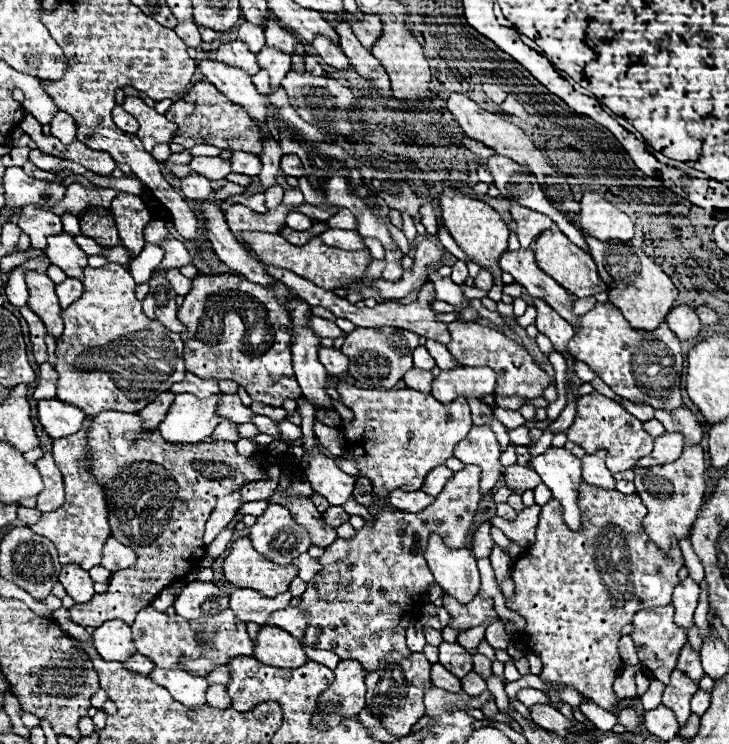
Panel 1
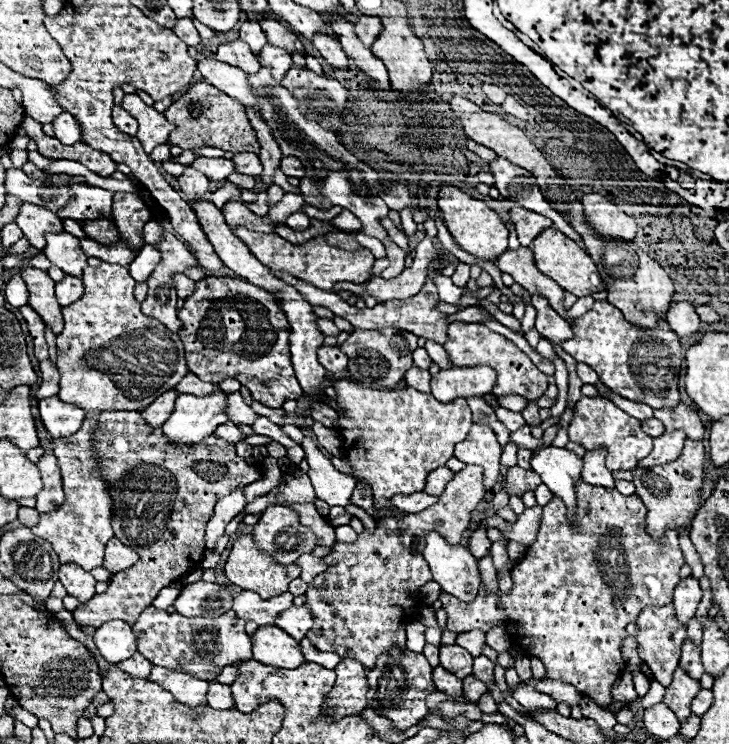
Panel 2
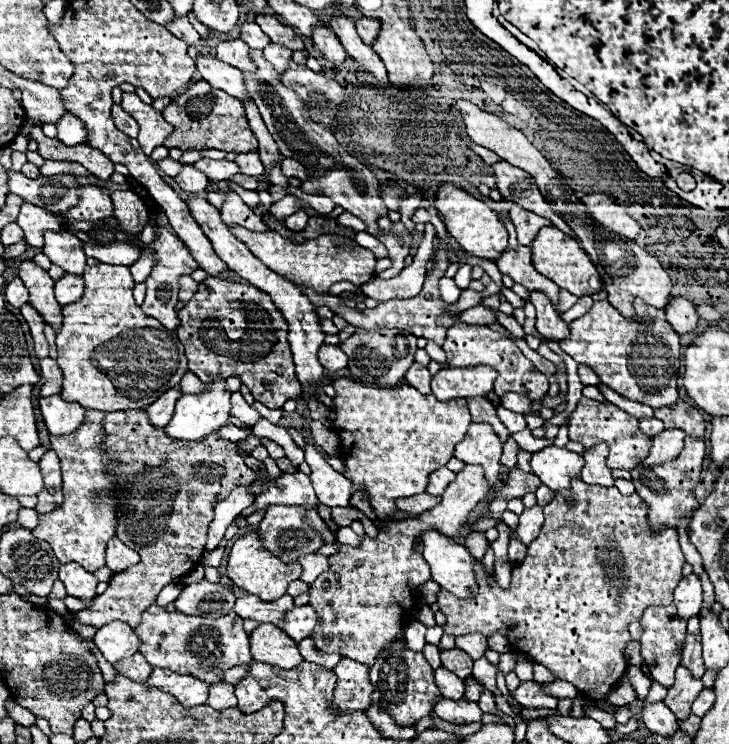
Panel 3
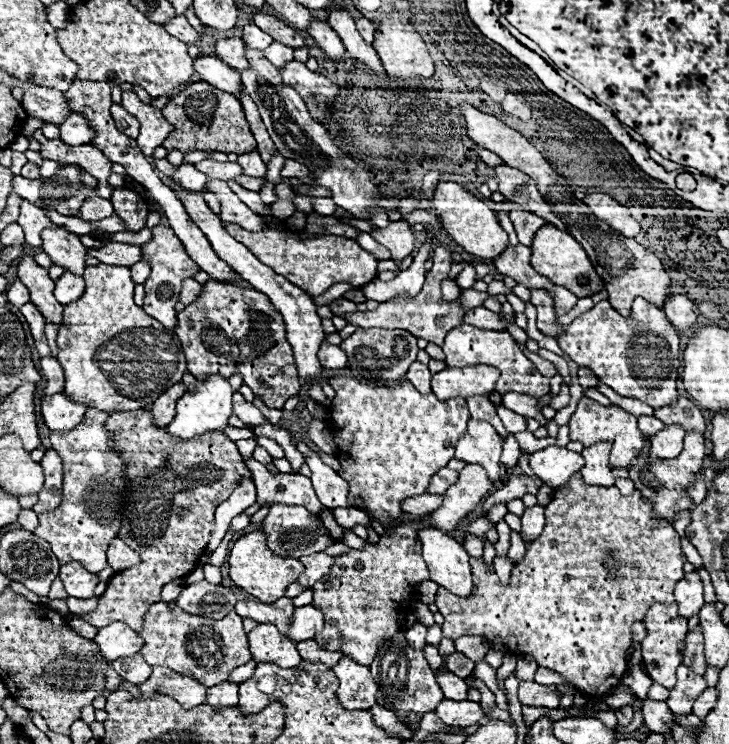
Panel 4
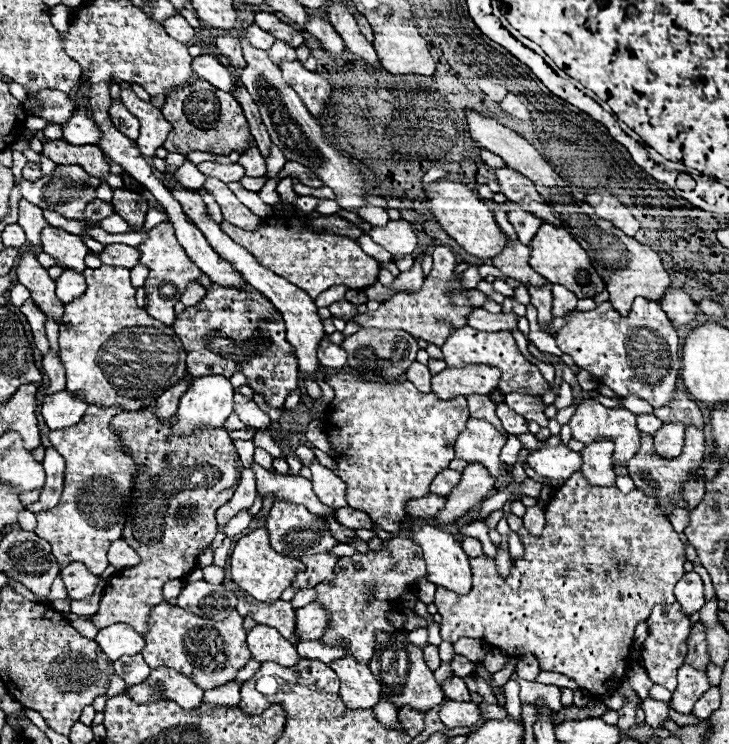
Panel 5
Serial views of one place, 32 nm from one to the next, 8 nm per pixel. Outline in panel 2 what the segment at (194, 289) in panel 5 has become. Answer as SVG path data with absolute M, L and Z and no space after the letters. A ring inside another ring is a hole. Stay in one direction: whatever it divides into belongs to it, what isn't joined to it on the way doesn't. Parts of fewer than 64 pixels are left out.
M174 274L172 276L174 284L176 284L176 292L180 298L188 298L192 294L192 288L194 288L194 280L186 278L184 274Z

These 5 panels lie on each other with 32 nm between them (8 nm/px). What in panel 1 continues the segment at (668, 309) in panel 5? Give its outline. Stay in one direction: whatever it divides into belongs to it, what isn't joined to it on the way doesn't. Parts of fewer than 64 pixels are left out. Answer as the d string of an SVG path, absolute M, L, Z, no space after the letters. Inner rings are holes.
M678 304L674 306L674 310L668 314L668 326L670 330L682 340L682 342L688 342L692 338L696 338L700 334L700 322L698 322L698 316L696 312L686 306L686 304Z

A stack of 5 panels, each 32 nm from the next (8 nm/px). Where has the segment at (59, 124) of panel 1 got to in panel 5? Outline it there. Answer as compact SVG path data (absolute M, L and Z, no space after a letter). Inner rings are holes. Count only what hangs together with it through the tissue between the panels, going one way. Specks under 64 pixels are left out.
M78 110L78 114L72 114L62 124L62 140L66 140L72 146L84 146L84 144L96 144L100 138L100 130L96 128L94 120L88 116L86 110Z

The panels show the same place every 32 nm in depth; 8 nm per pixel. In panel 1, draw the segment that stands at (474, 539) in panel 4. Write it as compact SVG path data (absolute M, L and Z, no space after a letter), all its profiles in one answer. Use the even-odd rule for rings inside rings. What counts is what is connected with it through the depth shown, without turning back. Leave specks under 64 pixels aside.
M484 522L476 532L474 532L474 538L472 538L472 550L474 550L474 556L476 558L488 558L492 548L494 548L494 542L490 538L490 528L492 524L490 522Z

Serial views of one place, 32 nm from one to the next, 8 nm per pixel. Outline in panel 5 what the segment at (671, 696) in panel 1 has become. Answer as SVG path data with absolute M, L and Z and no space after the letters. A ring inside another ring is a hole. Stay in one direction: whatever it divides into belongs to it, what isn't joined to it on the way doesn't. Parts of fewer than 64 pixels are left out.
M682 664L678 668L678 686L672 692L670 708L678 714L690 714L694 702L710 688L706 672L698 672L692 666Z

